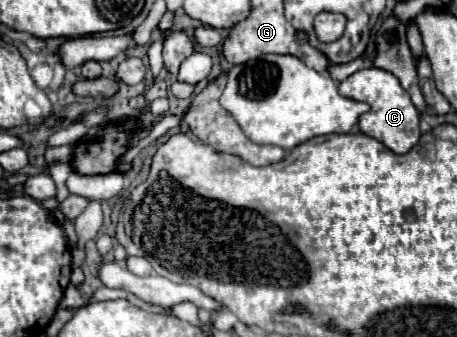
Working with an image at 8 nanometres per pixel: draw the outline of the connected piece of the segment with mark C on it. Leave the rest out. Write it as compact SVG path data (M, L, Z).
M376 66L362 68L340 82L340 94L346 98L352 98L352 100L370 104L370 112L360 116L358 126L364 134L376 138L378 142L388 146L392 152L406 154L412 146L418 144L418 140L420 140L420 114L418 114L416 106L412 104L408 92L400 86L400 82L394 74L390 74L382 68L376 68Z

